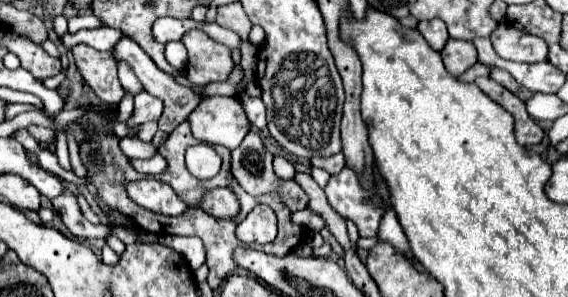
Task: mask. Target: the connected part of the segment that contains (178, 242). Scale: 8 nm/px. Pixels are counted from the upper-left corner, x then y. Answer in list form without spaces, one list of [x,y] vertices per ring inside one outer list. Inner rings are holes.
[[[160,236],[158,242],[162,246],[174,248],[178,254],[182,254],[192,270],[198,270],[200,264],[204,264],[204,260],[206,260],[204,246],[202,246],[200,238],[194,238],[194,236],[192,238],[186,238],[186,236]]]

